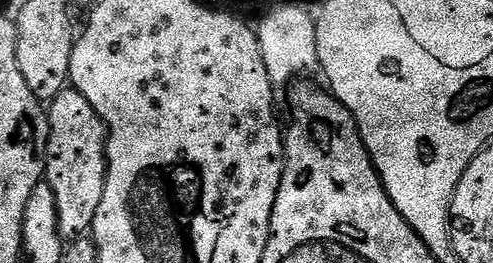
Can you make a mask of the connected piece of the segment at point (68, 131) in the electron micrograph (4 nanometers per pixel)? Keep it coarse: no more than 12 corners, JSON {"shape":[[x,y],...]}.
{"shape":[[62,89],[47,109],[45,179],[65,239],[101,207],[107,128]]}

